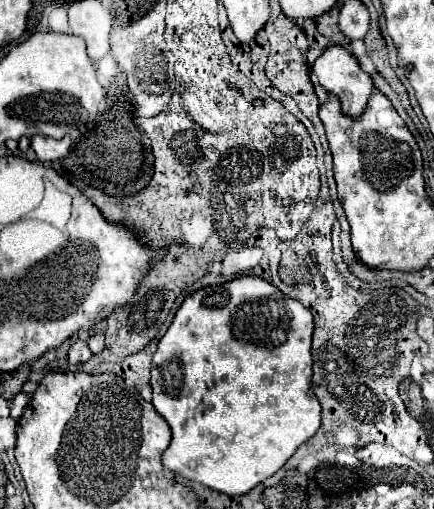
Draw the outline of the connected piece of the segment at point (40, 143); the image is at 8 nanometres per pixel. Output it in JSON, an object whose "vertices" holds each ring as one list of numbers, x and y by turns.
{"vertices":[[32,136,30,138,30,148,36,152,40,162,52,162,52,160,60,160,68,154,70,150,70,138,64,136,62,140,54,140,48,136]]}

